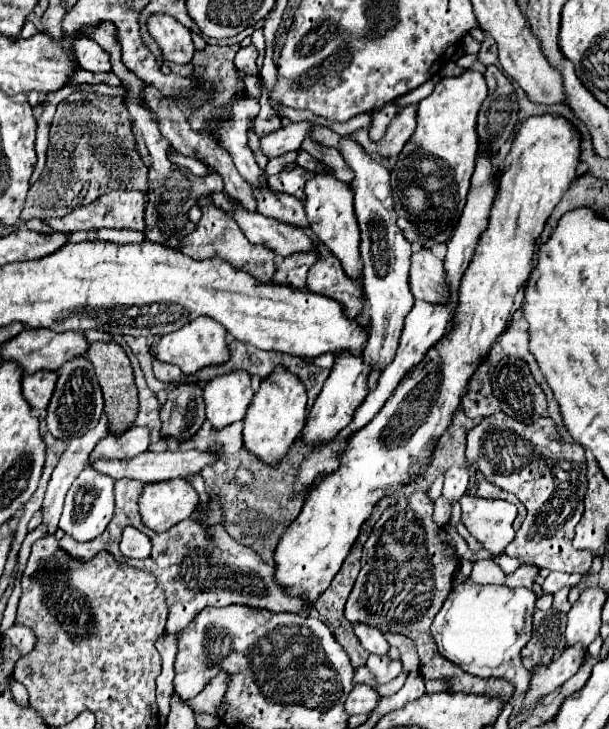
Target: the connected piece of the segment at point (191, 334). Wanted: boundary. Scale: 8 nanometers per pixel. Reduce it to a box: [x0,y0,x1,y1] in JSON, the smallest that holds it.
[152,316,228,376]

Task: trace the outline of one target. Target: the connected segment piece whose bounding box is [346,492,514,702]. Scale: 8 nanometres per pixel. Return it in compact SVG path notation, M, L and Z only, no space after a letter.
M426 492L398 500L374 524L362 550L362 570L346 602L346 618L352 624L368 624L380 632L398 632L412 638L418 646L420 672L424 678L450 678L450 692L488 694L508 702L514 688L502 678L474 678L458 664L442 658L434 646L430 624L448 592L458 566L458 556L448 546L446 532L432 520L432 502Z

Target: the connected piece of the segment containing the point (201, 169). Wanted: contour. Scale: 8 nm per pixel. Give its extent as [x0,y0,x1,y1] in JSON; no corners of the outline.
[170,154,210,176]

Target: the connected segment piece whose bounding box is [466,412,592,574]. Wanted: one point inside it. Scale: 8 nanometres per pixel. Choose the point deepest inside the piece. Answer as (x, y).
(551, 476)

